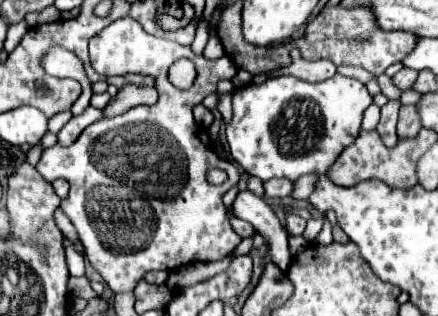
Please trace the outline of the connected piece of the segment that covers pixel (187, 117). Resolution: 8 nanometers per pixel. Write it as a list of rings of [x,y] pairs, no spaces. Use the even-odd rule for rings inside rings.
[[[127,17],[113,21],[113,23],[111,23],[109,27],[105,27],[101,33],[97,33],[97,35],[89,41],[89,55],[91,55],[91,65],[93,65],[93,69],[95,69],[97,73],[101,73],[101,75],[103,75],[103,73],[155,74],[156,88],[159,94],[157,105],[153,105],[153,107],[149,107],[149,105],[137,105],[137,107],[131,107],[127,113],[117,115],[117,117],[113,117],[113,119],[101,119],[101,121],[89,125],[87,129],[83,129],[83,133],[77,137],[77,141],[75,141],[73,145],[63,147],[63,145],[55,143],[53,147],[47,147],[47,149],[43,151],[41,161],[39,161],[37,171],[41,173],[41,177],[43,177],[45,181],[65,179],[65,181],[69,183],[71,189],[69,189],[69,193],[67,193],[67,199],[61,201],[61,209],[63,209],[63,213],[69,217],[69,221],[73,223],[73,227],[77,229],[79,241],[83,243],[85,255],[87,255],[87,259],[91,261],[91,265],[101,273],[103,281],[109,285],[109,289],[111,289],[113,293],[125,293],[125,291],[133,291],[135,285],[141,281],[141,277],[143,277],[147,271],[151,271],[151,269],[177,269],[177,267],[183,267],[183,265],[189,265],[189,263],[197,263],[197,261],[219,261],[219,259],[227,257],[229,253],[233,253],[235,247],[241,243],[241,237],[239,237],[239,235],[231,229],[231,225],[229,225],[229,211],[227,211],[227,207],[223,205],[221,195],[223,195],[227,189],[231,189],[233,185],[237,185],[237,181],[239,181],[239,171],[235,169],[235,165],[225,163],[225,161],[221,161],[221,159],[217,157],[217,153],[211,149],[211,141],[209,141],[207,131],[195,123],[193,113],[191,113],[191,109],[193,109],[197,103],[201,103],[207,95],[211,95],[211,93],[217,91],[217,83],[219,83],[219,81],[231,79],[231,77],[237,73],[237,67],[233,65],[233,61],[231,61],[229,57],[221,57],[221,59],[217,59],[217,61],[209,61],[209,59],[205,59],[203,55],[195,55],[195,53],[191,51],[191,47],[183,47],[183,45],[179,45],[179,43],[173,43],[173,41],[167,41],[167,39],[159,39],[159,37],[153,37],[153,35],[145,33],[143,27],[141,27],[135,19],[127,19]],[[181,57],[191,59],[191,61],[195,63],[195,69],[197,69],[197,77],[195,77],[193,85],[191,85],[189,89],[185,89],[185,91],[183,91],[183,89],[177,89],[177,87],[169,81],[169,75],[167,75],[167,73],[169,73],[169,67],[171,67],[177,59],[181,59]],[[211,169],[221,169],[221,171],[225,171],[225,173],[227,173],[225,183],[221,183],[221,185],[211,185],[211,183],[207,181],[207,171],[211,171]]]

